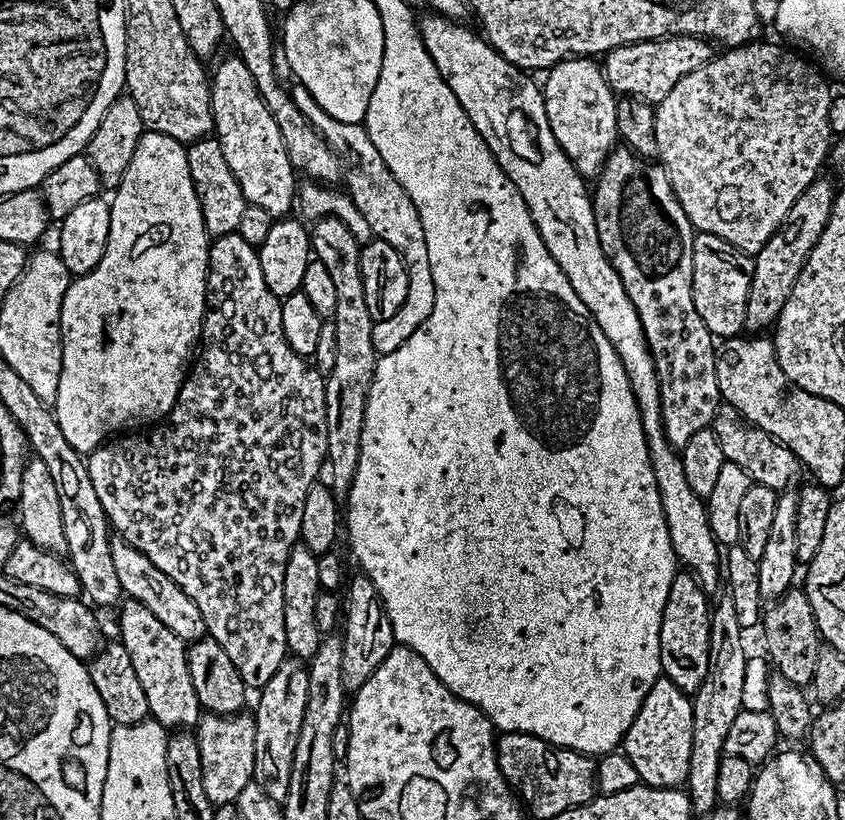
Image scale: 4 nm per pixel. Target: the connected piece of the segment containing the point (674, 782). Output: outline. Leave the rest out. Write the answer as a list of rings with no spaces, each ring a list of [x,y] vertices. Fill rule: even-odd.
[[[659,679],[646,694],[634,722],[622,741],[622,750],[634,762],[640,783],[650,788],[674,788],[683,785],[690,770],[692,741],[692,701],[674,682]]]

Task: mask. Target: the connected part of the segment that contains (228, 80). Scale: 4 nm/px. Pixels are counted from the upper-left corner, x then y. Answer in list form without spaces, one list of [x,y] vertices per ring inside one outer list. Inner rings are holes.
[[[229,54],[217,66],[216,73],[211,73],[210,87],[214,135],[220,141],[230,170],[234,170],[234,178],[238,178],[238,186],[242,186],[244,199],[254,206],[262,206],[273,218],[287,217],[298,196],[298,173],[292,167],[290,154],[286,154],[282,130],[278,130],[274,114],[262,102],[254,77],[246,70],[246,62]]]

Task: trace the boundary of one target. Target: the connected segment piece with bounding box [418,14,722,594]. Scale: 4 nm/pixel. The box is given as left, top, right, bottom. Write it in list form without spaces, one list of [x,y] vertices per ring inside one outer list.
[[[431,15],[421,19],[418,27],[434,66],[438,66],[438,74],[446,86],[454,90],[454,98],[458,98],[462,110],[466,110],[470,122],[494,154],[498,166],[502,166],[506,178],[510,178],[518,194],[522,194],[550,258],[554,258],[562,274],[570,278],[574,294],[582,298],[602,334],[610,338],[626,370],[626,378],[642,418],[642,430],[646,434],[650,462],[676,559],[696,577],[705,592],[715,593],[715,588],[722,584],[722,552],[708,525],[705,501],[690,490],[682,470],[680,453],[664,433],[660,383],[640,315],[638,310],[634,310],[634,302],[630,302],[630,294],[626,294],[622,278],[600,245],[589,185],[588,188],[584,185],[587,184],[585,177],[572,165],[570,158],[566,158],[562,146],[558,146],[558,138],[554,138],[554,130],[550,130],[541,85],[537,81],[535,84],[525,69],[506,62],[506,58],[495,52],[483,35],[475,31],[472,33],[460,24],[452,24],[456,22],[443,15]]]

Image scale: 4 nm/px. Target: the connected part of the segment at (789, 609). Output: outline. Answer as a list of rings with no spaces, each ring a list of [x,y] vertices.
[[[793,586],[778,600],[767,605],[762,616],[764,624],[764,644],[772,655],[775,671],[782,678],[801,686],[811,685],[814,666],[818,662],[818,650],[822,647],[820,631],[816,629],[816,619],[803,587]]]

